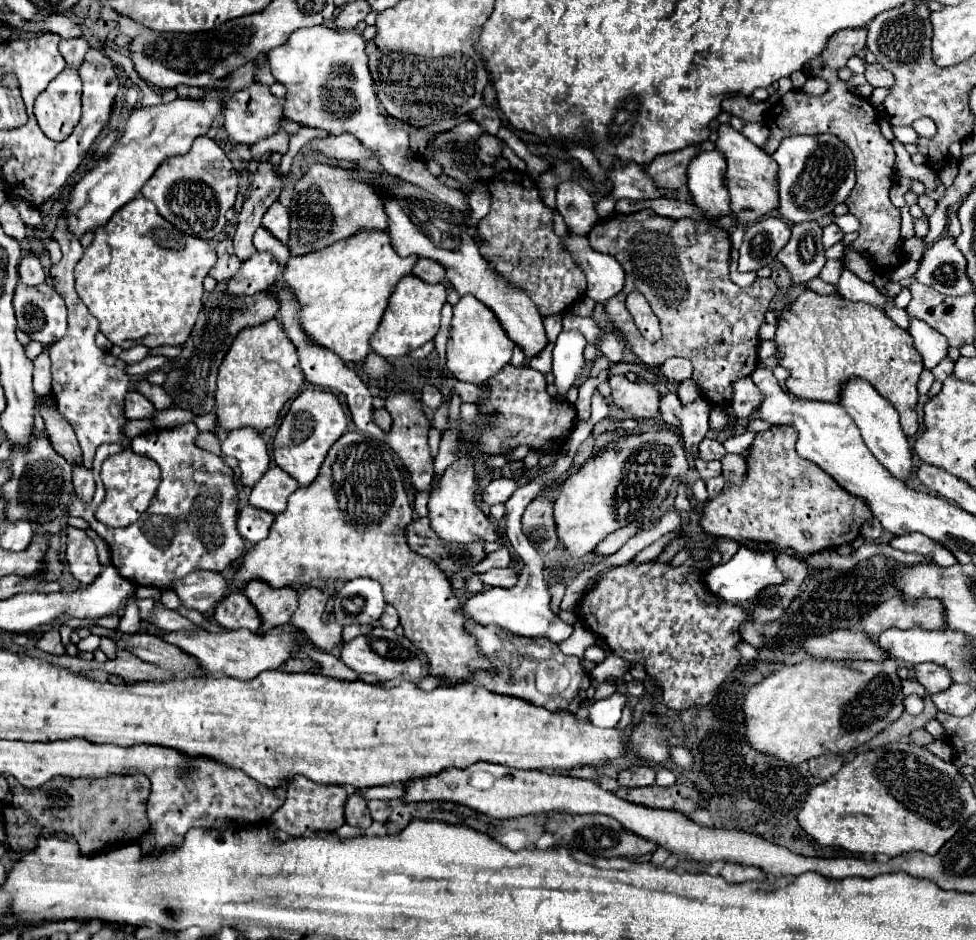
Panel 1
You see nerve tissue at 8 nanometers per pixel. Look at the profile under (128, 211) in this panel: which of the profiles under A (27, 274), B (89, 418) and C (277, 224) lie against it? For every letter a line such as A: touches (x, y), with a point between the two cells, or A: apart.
A: apart
B: touches (79, 296)
C: apart

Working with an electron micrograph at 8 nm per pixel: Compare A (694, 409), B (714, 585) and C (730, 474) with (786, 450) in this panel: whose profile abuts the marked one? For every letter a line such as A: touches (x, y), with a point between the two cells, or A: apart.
A: apart
B: touches (757, 550)
C: touches (742, 477)

